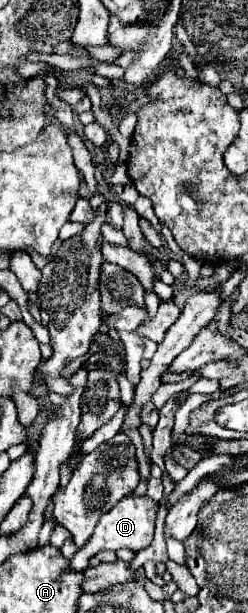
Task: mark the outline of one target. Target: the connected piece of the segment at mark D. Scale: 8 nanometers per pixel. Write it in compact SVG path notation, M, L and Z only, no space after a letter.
M134 494L124 496L110 512L106 512L106 514L100 516L100 520L98 520L98 524L96 524L90 540L72 558L70 570L72 572L86 570L88 564L90 564L90 558L94 558L102 550L118 552L120 548L134 548L134 550L148 548L152 544L152 538L154 538L156 512L158 512L158 504L154 504L148 496L134 496Z

